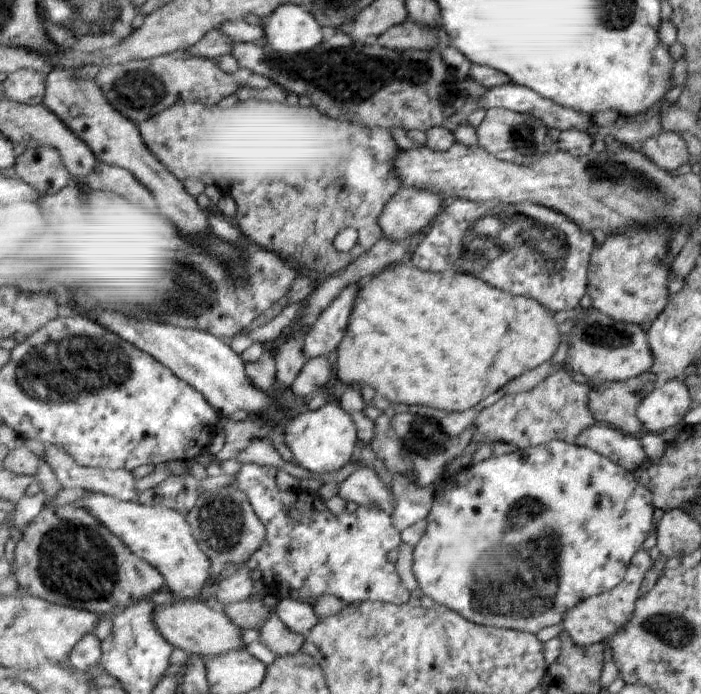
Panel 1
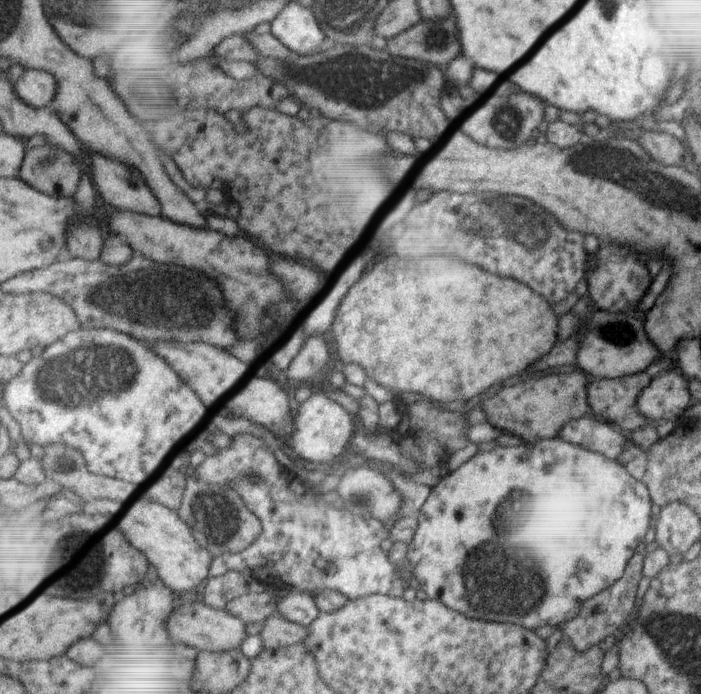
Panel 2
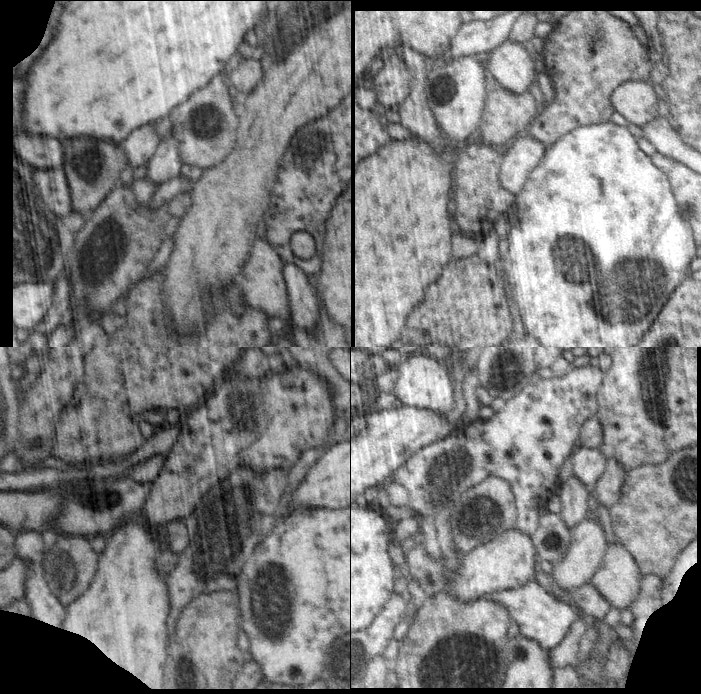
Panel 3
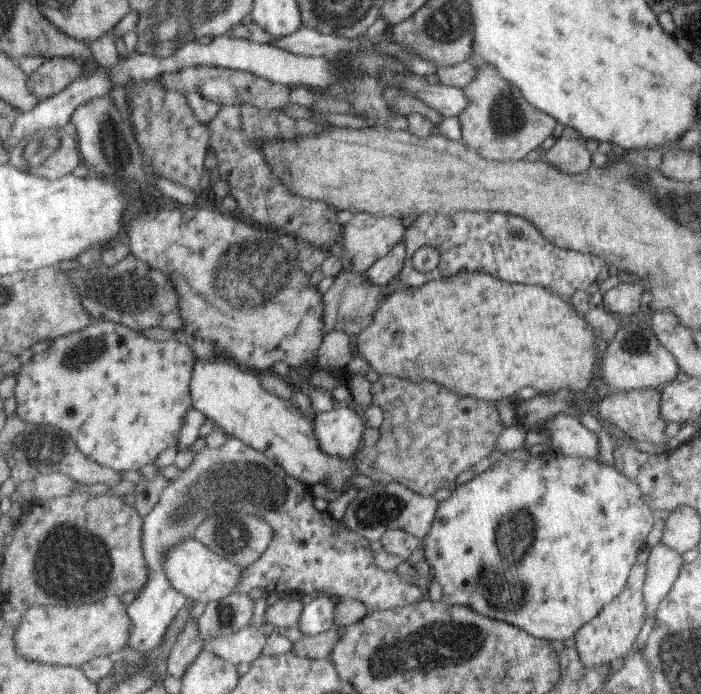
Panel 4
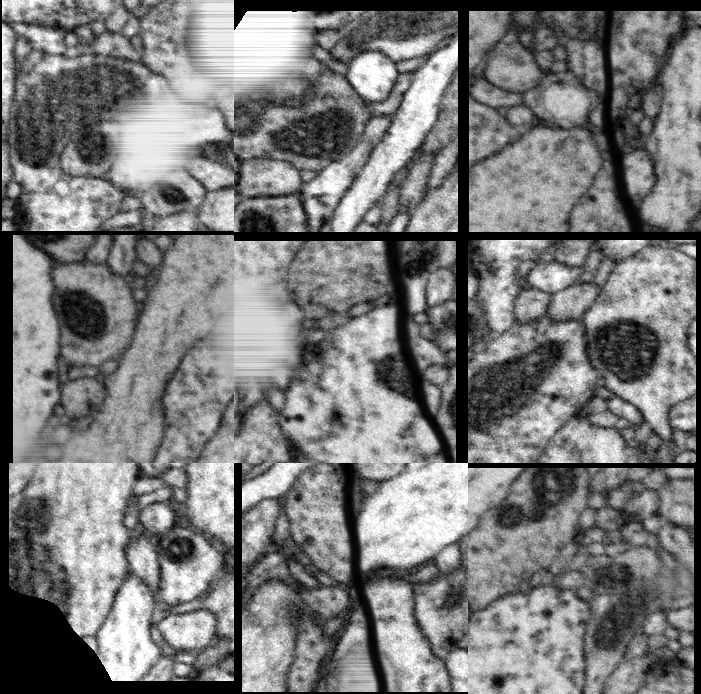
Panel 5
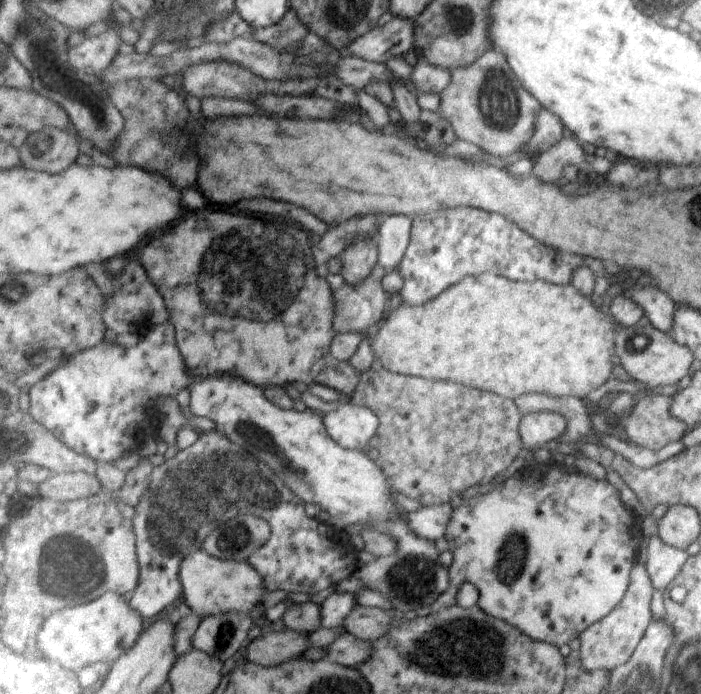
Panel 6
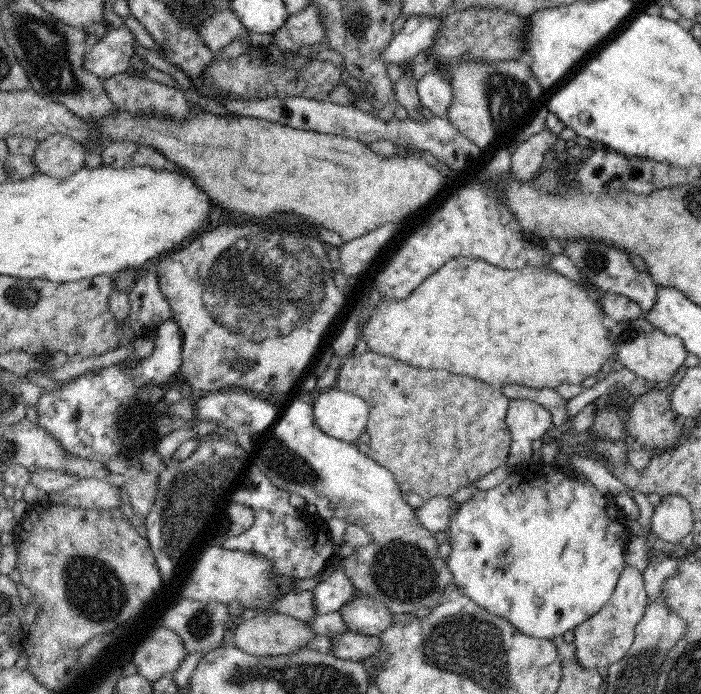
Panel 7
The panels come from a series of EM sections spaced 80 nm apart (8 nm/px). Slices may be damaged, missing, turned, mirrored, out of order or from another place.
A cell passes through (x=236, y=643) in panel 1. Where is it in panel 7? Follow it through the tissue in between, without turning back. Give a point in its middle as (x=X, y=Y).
(x=275, y=635)

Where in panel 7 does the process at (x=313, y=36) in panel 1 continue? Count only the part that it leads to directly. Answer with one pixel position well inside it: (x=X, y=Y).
(x=257, y=4)

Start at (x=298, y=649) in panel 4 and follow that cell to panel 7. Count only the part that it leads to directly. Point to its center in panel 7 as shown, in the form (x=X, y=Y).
(x=354, y=648)

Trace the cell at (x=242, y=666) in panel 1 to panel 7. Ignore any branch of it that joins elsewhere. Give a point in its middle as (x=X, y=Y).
(x=160, y=653)

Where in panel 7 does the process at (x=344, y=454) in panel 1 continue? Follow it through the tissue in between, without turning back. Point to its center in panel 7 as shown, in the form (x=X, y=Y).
(x=343, y=415)

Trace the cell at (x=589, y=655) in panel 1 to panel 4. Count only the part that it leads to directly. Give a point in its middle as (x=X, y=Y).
(x=577, y=683)

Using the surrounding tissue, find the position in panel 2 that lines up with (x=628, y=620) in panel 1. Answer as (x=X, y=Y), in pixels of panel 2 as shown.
(x=625, y=617)

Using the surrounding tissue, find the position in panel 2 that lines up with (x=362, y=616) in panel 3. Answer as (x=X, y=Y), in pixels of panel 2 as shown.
(x=105, y=461)

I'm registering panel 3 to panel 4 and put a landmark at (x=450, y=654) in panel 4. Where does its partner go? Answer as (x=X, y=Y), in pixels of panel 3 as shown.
(x=669, y=347)

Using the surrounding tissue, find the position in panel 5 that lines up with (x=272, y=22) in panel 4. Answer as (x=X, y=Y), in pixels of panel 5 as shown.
(x=384, y=88)

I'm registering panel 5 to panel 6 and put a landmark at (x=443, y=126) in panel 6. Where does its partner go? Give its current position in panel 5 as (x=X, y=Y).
(x=136, y=281)

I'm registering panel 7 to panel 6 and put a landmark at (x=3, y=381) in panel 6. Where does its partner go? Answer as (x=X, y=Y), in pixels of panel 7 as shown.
(x=7, y=384)

